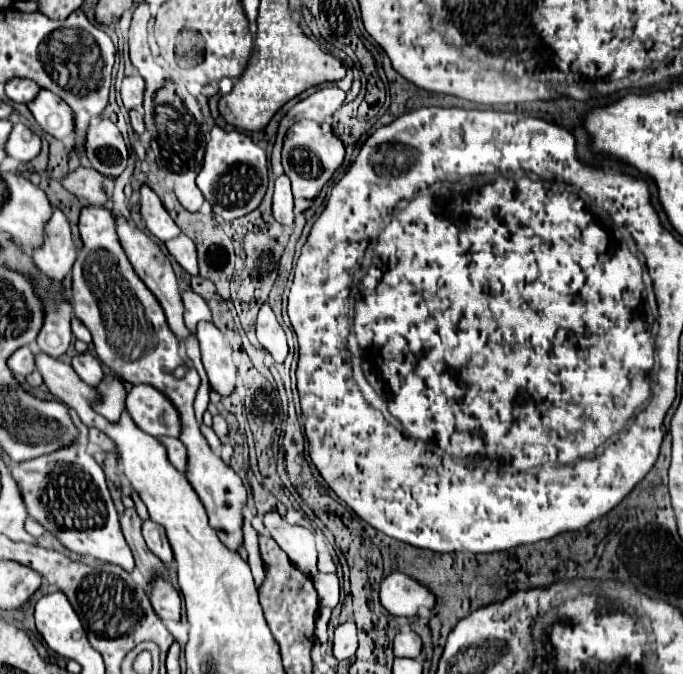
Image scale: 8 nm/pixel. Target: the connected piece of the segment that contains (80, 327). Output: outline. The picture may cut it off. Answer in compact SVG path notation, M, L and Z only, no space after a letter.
M72 319L72 333L76 339L84 341L84 343L90 343L92 337L90 337L90 331L86 329L86 325L80 321L80 319Z

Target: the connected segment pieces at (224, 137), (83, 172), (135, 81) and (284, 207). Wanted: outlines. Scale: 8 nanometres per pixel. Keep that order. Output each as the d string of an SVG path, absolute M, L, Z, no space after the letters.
M214 127L210 133L210 141L206 145L206 155L202 169L198 173L198 189L204 193L206 201L210 201L214 213L226 221L248 215L254 211L268 185L268 159L266 151L244 131L224 131L222 127Z
M80 165L78 169L74 169L74 171L70 171L66 175L64 187L68 191L72 191L76 197L80 197L82 201L86 201L86 203L106 205L110 201L110 197L112 197L108 181L114 181L114 179L100 175L92 167Z
M132 75L126 77L122 81L122 89L120 89L124 107L130 109L142 109L142 101L144 101L144 79L140 75Z
M280 175L274 185L274 199L272 199L272 215L278 223L282 225L292 225L294 223L294 213L292 213L292 191L290 191L290 181L286 175Z

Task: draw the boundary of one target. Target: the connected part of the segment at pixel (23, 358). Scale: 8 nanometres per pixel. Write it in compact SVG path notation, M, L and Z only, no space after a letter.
M28 345L16 349L10 357L8 357L8 369L14 375L30 375L34 371L34 353Z

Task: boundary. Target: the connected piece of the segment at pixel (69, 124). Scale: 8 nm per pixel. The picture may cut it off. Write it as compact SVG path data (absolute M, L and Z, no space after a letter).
M42 89L42 93L32 103L28 103L28 107L30 107L34 119L38 121L38 125L46 133L54 135L56 139L64 141L66 145L74 141L74 135L76 135L74 111L58 95Z

